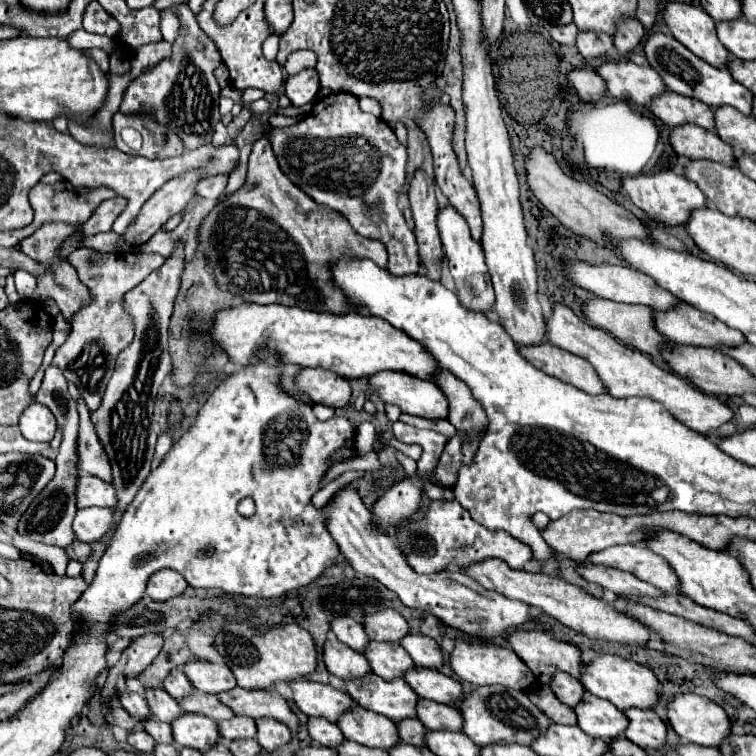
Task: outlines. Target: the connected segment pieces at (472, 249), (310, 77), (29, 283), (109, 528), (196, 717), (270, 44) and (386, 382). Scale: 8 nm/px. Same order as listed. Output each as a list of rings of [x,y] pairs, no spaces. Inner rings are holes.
[[[452,206],[438,212],[438,230],[440,230],[444,254],[448,258],[450,274],[452,274],[454,284],[456,284],[456,294],[458,294],[462,306],[466,306],[468,310],[474,310],[474,312],[482,312],[482,314],[490,312],[494,306],[494,290],[492,290],[492,282],[490,282],[488,268],[484,262],[482,246],[470,236],[468,224],[464,222],[464,218],[460,218],[452,210]]]
[[[306,68],[294,76],[288,76],[284,82],[284,92],[294,106],[308,104],[310,100],[314,100],[318,90],[320,90],[320,80],[316,70],[312,68]]]
[[[22,270],[14,272],[14,282],[16,282],[16,292],[22,298],[30,298],[34,288],[36,288],[36,278],[34,276],[26,276]]]
[[[84,508],[74,518],[76,538],[80,542],[96,542],[114,534],[114,508]]]
[[[184,712],[182,716],[174,718],[170,722],[172,728],[172,738],[178,746],[188,746],[204,752],[216,738],[220,738],[216,730],[216,722],[210,718],[204,718],[202,714],[190,714]]]
[[[268,36],[262,44],[262,54],[268,58],[268,60],[274,60],[276,54],[278,54],[278,36]]]
[[[380,372],[370,378],[370,386],[384,402],[400,406],[406,414],[428,420],[448,418],[448,398],[434,382],[420,382],[406,374]]]

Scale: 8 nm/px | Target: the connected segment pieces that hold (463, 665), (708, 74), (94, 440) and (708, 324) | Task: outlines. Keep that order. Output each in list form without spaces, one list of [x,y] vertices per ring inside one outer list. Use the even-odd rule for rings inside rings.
[[[462,638],[454,640],[454,650],[450,654],[450,668],[460,680],[466,680],[474,686],[486,686],[486,684],[502,684],[506,688],[514,690],[528,690],[532,686],[532,672],[524,662],[504,646],[494,646],[494,644],[470,644]]]
[[[650,32],[644,36],[642,46],[644,46],[644,56],[648,64],[660,74],[668,90],[678,92],[682,96],[696,98],[708,106],[734,106],[742,114],[752,112],[752,92],[748,92],[740,82],[736,82],[726,68],[714,68],[708,62],[694,56],[672,34]]]
[[[82,398],[78,400],[78,412],[80,412],[80,436],[78,436],[80,470],[98,476],[104,482],[110,482],[112,480],[110,460],[100,444],[94,424],[90,422],[90,410]]]
[[[686,302],[676,304],[670,310],[662,310],[654,314],[656,330],[674,344],[690,344],[690,346],[708,346],[716,348],[718,344],[738,346],[744,344],[744,338],[736,334],[736,330],[728,330],[722,322],[716,322],[712,314],[704,314]]]

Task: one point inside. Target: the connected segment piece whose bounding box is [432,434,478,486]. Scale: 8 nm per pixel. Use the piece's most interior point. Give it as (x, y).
(456, 453)

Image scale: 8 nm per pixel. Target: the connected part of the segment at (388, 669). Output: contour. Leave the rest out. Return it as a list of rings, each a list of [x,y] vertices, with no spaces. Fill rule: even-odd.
[[[368,642],[364,648],[364,658],[372,666],[372,672],[384,680],[392,680],[396,676],[402,676],[404,670],[414,668],[408,652],[396,642]]]

